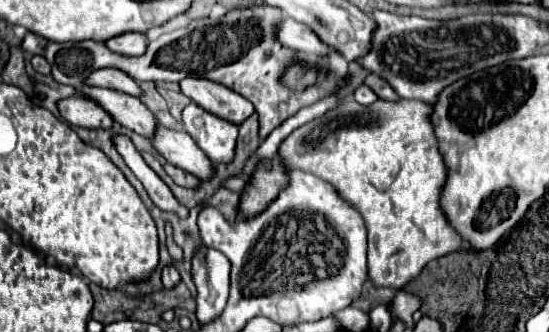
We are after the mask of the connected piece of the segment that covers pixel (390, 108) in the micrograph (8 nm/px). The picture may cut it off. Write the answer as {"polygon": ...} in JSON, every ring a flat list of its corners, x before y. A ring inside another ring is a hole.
{"polygon":[[343,99,339,109,295,129,281,143,281,155,285,155,291,169,301,169,331,181,331,185,337,187,355,209,359,209,369,231,369,279,379,287,405,287,419,277,429,261,459,249,463,243,463,237,451,227,441,209,441,191,447,181,447,169,439,153,439,141,433,133,431,109,433,105,411,99,379,99,369,107,363,107,353,99]]}

